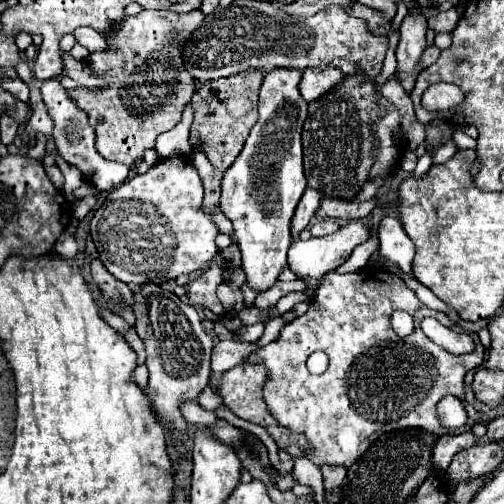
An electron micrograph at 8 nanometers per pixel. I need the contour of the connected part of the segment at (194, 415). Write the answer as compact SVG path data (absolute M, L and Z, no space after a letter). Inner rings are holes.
M191 402L189 406L185 406L185 410L181 410L185 414L185 420L193 426L201 426L201 424L213 424L213 422L219 422L219 416L217 412L207 412L203 410L199 404Z

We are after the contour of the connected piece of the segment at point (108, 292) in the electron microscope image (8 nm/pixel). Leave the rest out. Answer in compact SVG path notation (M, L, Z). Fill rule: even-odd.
M99 258L91 260L91 274L93 274L95 284L101 288L109 310L113 314L125 318L133 326L133 322L135 322L135 318L133 318L133 292L129 290L129 286L125 282L117 280L113 274L109 274Z

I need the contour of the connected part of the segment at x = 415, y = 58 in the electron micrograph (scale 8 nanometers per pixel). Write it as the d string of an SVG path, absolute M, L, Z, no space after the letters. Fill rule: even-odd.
M407 14L399 28L399 46L397 46L397 76L405 92L409 94L415 86L421 66L421 54L427 48L425 40L427 20L419 14Z

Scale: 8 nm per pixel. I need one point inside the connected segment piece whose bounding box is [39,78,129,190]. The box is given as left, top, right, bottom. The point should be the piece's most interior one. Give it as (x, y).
(75, 139)

